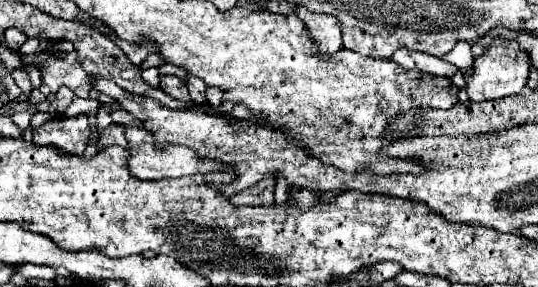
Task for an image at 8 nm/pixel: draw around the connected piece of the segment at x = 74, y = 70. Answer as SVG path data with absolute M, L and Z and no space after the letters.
M46 52L40 54L20 54L22 66L36 66L42 74L42 82L50 88L52 94L58 92L60 86L68 86L80 98L96 98L100 104L114 104L112 98L98 94L90 82L86 82L86 72L78 66L78 54L70 52L64 58L50 56Z

